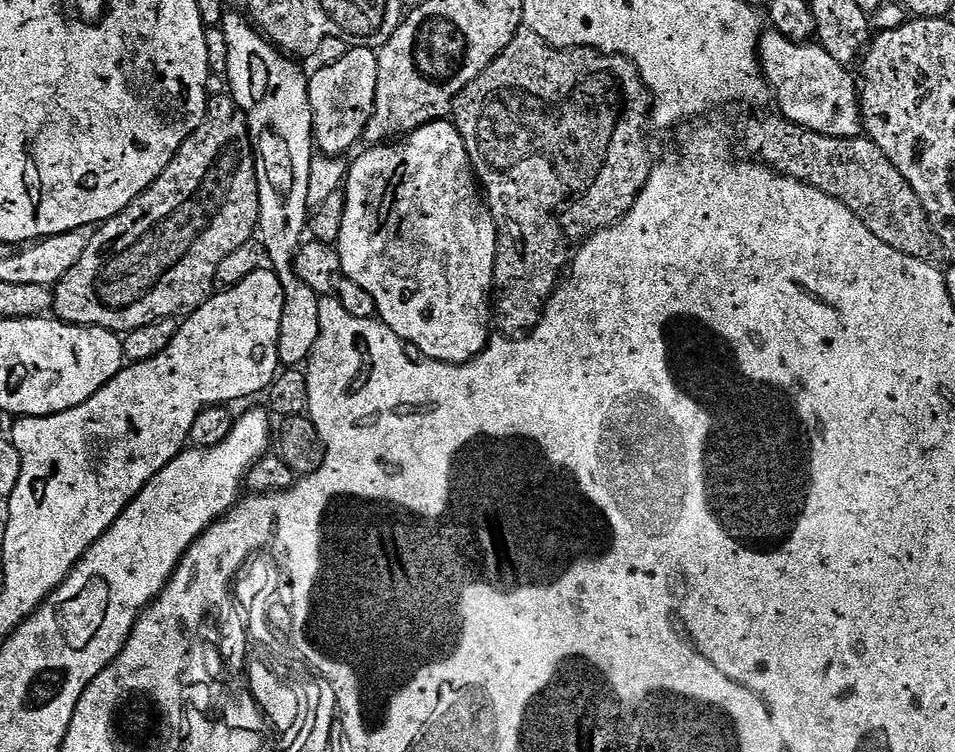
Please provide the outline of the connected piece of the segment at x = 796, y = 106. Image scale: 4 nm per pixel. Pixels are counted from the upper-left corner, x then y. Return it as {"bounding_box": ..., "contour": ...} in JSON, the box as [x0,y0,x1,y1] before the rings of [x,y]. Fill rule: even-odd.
{"bounding_box":[760,31,864,138],"contour":[[[765,31],[760,46],[761,67],[767,87],[780,103],[779,111],[790,122],[811,132],[834,138],[850,138],[864,132],[864,113],[855,75],[834,62],[819,43],[799,44],[778,32]]]}

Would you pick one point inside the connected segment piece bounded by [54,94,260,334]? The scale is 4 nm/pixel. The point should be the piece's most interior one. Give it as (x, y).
(158, 260)

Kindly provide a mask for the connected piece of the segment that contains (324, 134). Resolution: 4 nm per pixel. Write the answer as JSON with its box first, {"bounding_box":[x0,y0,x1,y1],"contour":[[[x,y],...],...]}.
{"bounding_box":[308,46,380,158],"contour":[[[352,46],[345,56],[333,64],[325,64],[317,67],[317,72],[311,73],[308,82],[308,93],[312,106],[312,118],[314,121],[314,140],[325,157],[340,158],[348,152],[356,143],[364,140],[364,131],[372,117],[372,111],[376,108],[376,91],[378,90],[378,70],[380,69],[379,55],[373,49],[363,46]]]}

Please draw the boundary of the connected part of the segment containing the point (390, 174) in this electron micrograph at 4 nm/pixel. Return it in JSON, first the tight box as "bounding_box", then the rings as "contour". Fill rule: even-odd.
{"bounding_box":[335,118,498,364],"contour":[[[445,118],[443,120],[435,120],[430,122],[426,126],[422,126],[418,130],[409,132],[407,136],[397,139],[395,142],[385,142],[375,146],[365,147],[365,152],[355,161],[354,159],[348,165],[348,179],[344,181],[344,187],[342,189],[344,194],[344,205],[346,206],[346,214],[344,215],[342,222],[342,234],[338,238],[338,242],[335,247],[340,254],[340,268],[343,275],[347,279],[352,280],[358,286],[362,286],[362,290],[366,290],[366,294],[370,294],[370,298],[374,298],[376,303],[376,310],[379,319],[390,330],[394,330],[394,334],[398,334],[398,338],[403,340],[405,345],[411,346],[413,349],[420,348],[421,357],[424,360],[437,360],[443,364],[465,364],[470,362],[476,357],[479,352],[484,351],[484,348],[488,345],[490,339],[490,331],[488,332],[488,324],[490,328],[490,321],[493,319],[494,312],[490,307],[490,301],[494,296],[494,270],[496,269],[496,251],[498,250],[498,234],[496,233],[496,223],[492,217],[492,211],[488,209],[487,203],[482,199],[481,189],[478,187],[478,181],[476,179],[476,173],[472,171],[472,160],[468,157],[468,147],[466,142],[462,138],[462,134],[456,129],[455,123],[451,119]]]}

